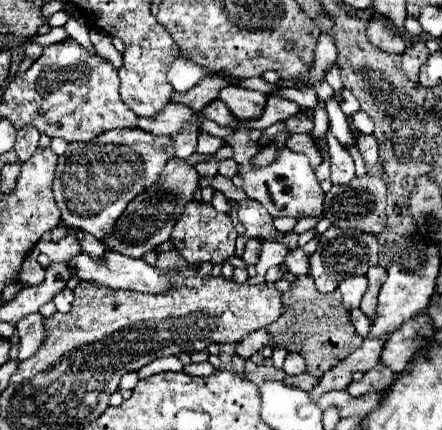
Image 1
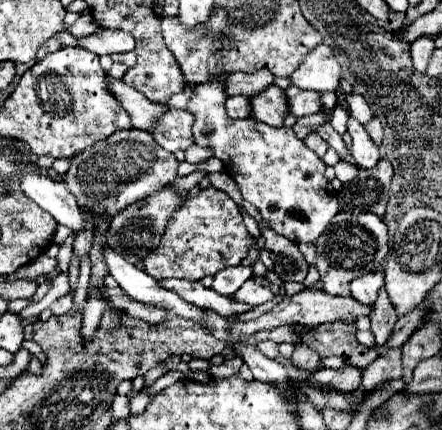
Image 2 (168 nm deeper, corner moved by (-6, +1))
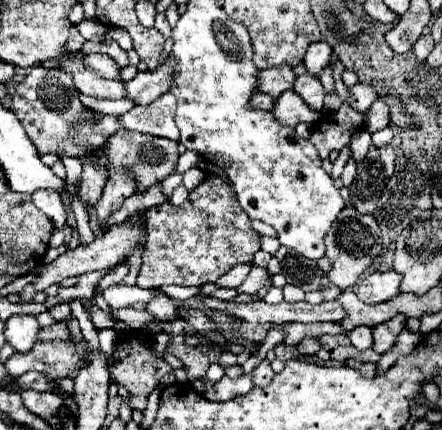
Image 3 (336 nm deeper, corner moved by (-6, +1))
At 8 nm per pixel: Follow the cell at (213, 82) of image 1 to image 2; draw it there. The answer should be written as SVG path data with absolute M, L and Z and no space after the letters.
M260 69L256 73L232 73L230 77L226 77L226 93L228 97L232 95L252 97L272 83L274 83L274 75L268 69Z

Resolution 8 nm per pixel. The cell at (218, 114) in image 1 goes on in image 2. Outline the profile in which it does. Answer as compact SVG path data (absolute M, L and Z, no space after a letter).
M238 95L238 97L228 97L226 101L226 115L232 119L244 119L250 117L250 105L248 105L248 97Z

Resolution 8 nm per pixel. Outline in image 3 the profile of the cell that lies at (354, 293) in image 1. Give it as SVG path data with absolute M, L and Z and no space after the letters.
M396 271L372 273L358 283L356 295L360 301L368 305L386 303L400 295L400 281L402 281L402 275L398 275Z

